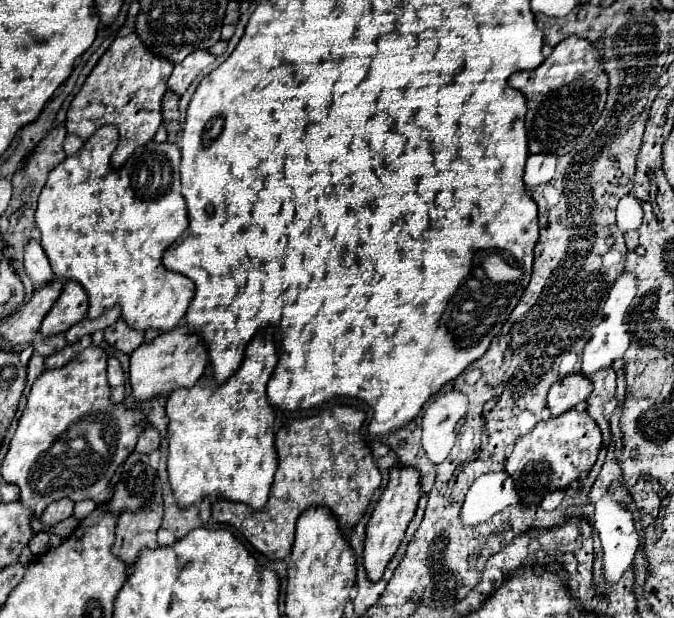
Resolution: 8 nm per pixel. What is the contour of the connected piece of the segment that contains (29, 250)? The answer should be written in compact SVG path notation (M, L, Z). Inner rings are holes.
M36 239L26 243L26 249L24 249L24 267L26 267L26 273L30 275L30 279L34 281L36 289L42 287L42 285L48 285L50 281L56 279L44 249L42 249L40 241L36 241Z

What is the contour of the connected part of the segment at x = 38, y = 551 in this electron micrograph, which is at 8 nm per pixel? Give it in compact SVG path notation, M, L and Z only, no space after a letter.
M42 531L36 533L36 535L30 539L28 547L30 547L32 555L42 555L42 553L46 553L46 551L48 551L48 533L42 533Z

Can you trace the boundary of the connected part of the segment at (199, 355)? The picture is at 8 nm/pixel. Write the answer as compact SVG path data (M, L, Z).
M186 327L162 333L152 343L144 343L130 355L130 385L132 397L138 403L152 401L154 397L168 397L176 389L194 387L208 365L208 353L198 335L190 335Z

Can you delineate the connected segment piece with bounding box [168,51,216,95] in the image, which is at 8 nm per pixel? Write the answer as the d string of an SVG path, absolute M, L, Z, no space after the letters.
M208 51L190 53L190 57L186 57L186 61L182 61L182 65L174 67L174 71L168 79L168 89L174 91L176 95L182 95L188 89L188 85L214 61L216 61L216 57Z

